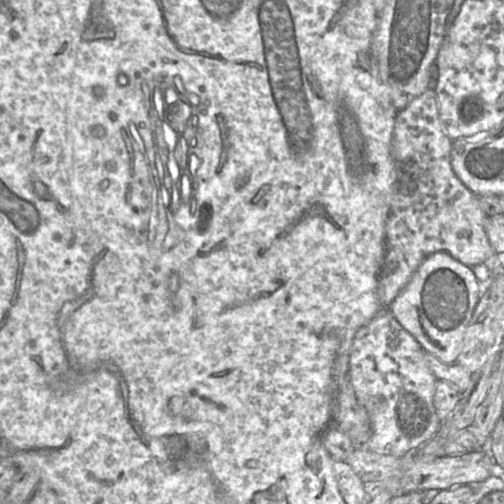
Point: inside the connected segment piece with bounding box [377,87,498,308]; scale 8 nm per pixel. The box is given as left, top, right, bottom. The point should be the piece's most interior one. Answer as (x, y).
(431, 210)

